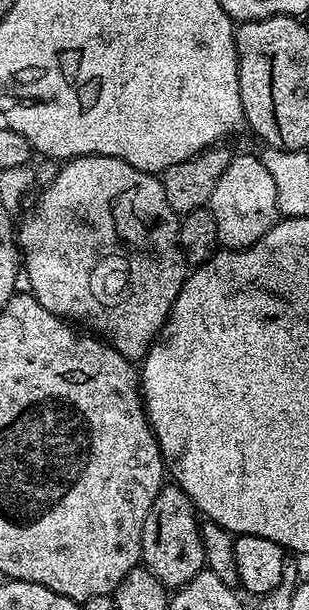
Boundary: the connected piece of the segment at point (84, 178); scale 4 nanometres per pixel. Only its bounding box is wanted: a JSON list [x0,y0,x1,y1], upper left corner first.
[17,157,189,359]

